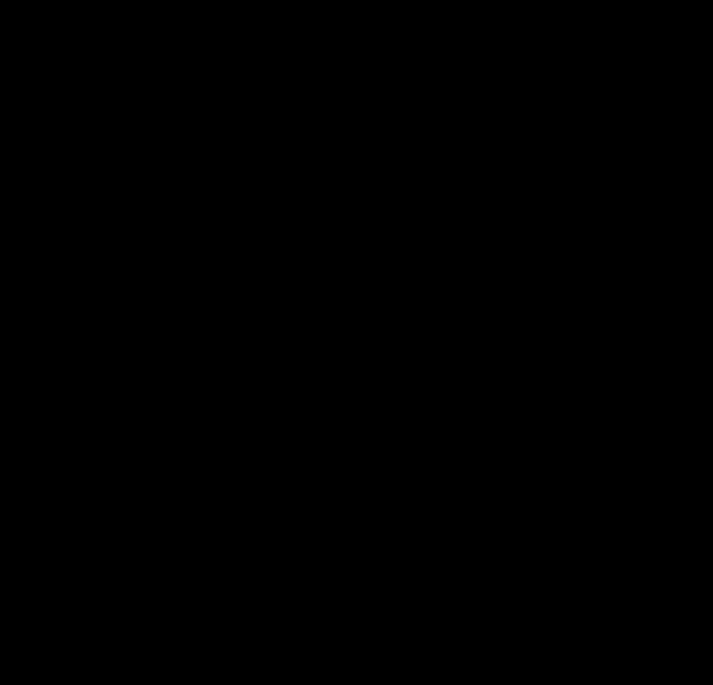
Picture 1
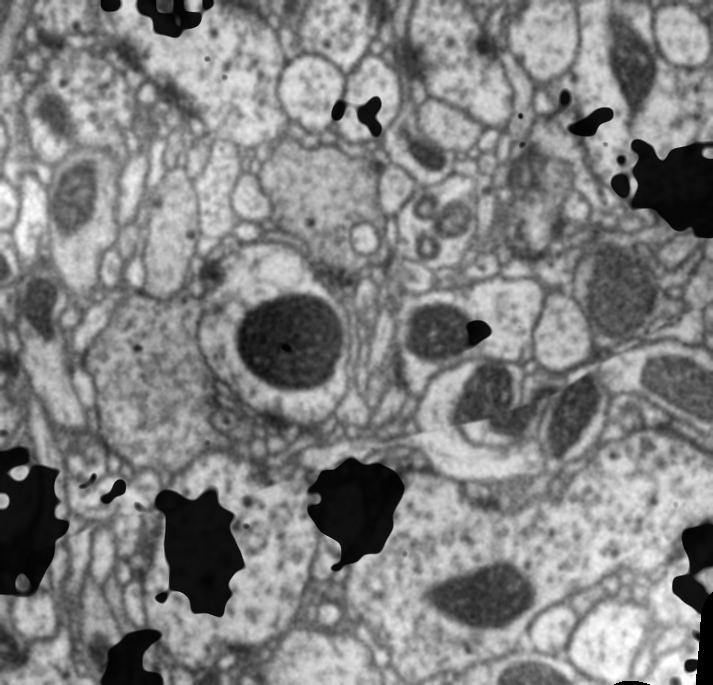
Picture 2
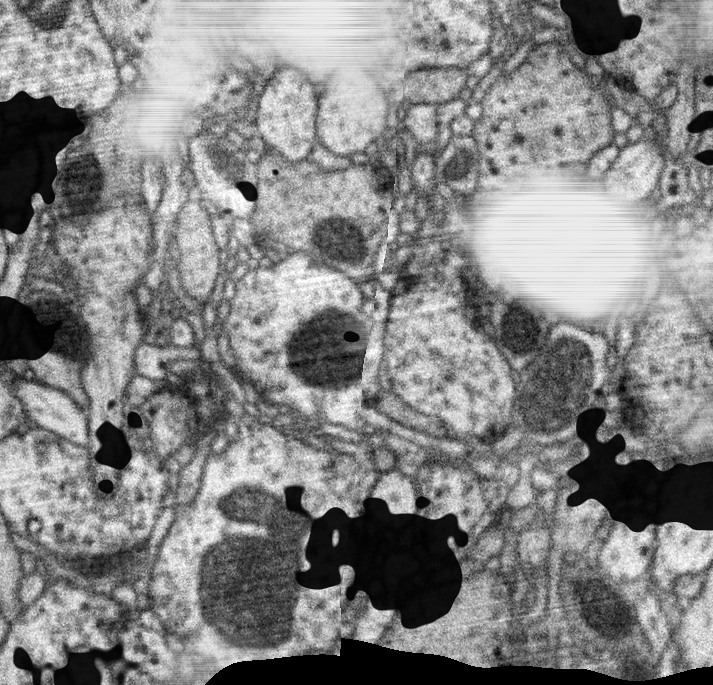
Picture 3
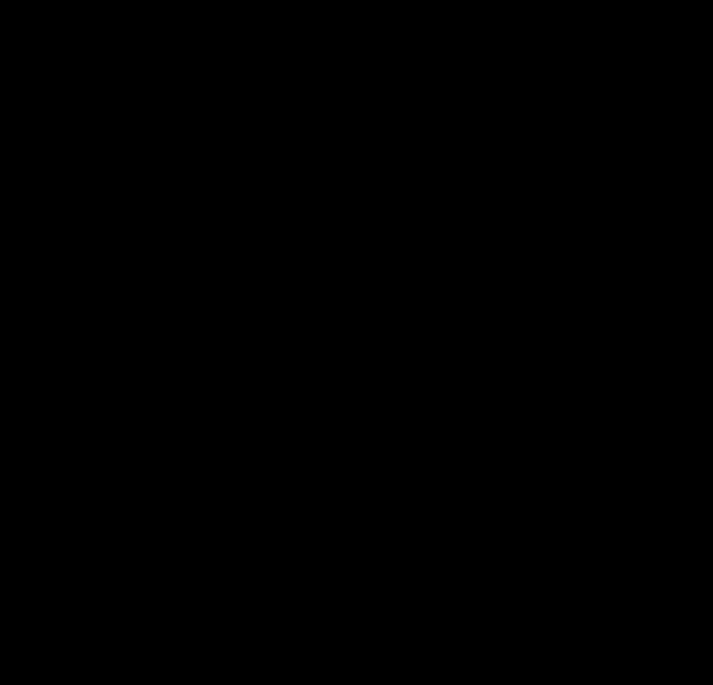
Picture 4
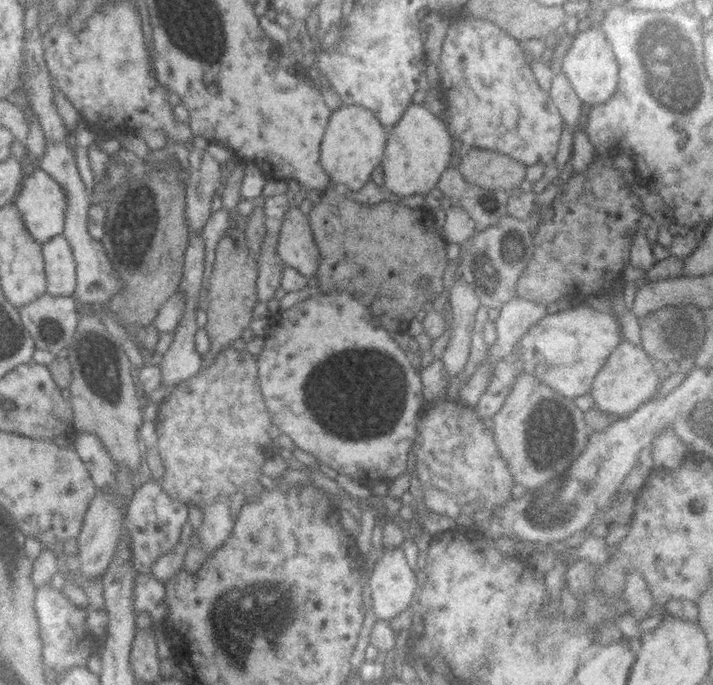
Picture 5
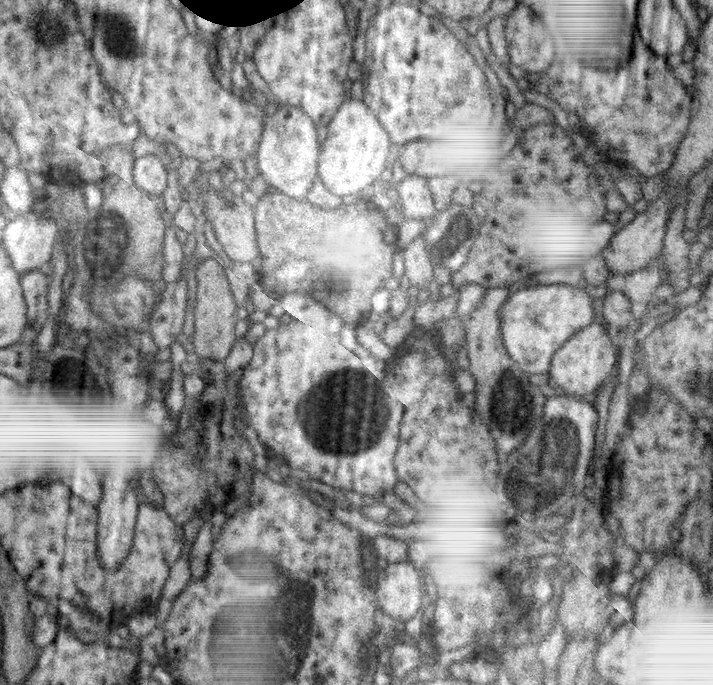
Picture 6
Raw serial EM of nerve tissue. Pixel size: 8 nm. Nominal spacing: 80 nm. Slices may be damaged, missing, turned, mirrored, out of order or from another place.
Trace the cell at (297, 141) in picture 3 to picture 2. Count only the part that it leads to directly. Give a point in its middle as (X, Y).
(312, 90)

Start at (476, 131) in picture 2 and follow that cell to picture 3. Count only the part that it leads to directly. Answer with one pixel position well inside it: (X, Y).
(424, 86)

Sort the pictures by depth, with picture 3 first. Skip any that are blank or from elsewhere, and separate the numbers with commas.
3, 6, 5, 2

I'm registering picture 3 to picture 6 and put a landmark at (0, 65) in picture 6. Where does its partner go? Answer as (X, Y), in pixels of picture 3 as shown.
(0, 33)

